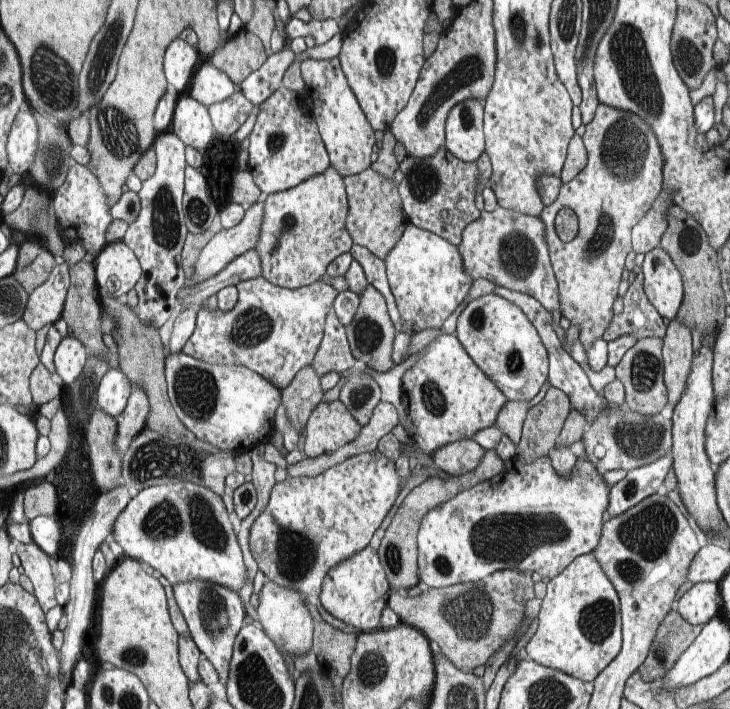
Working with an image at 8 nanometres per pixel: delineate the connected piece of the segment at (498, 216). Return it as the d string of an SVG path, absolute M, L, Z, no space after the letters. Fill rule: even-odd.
M497 207L494 211L480 211L480 218L468 223L458 244L463 265L472 280L486 278L496 285L535 298L547 311L560 310L556 274L550 262L546 242L546 226L540 217ZM516 236L516 250L514 250Z

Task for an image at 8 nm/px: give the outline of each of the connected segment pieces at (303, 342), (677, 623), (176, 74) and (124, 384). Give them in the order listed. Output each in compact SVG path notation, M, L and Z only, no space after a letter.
M264 277L240 282L238 290L238 304L228 312L218 308L212 311L207 303L197 307L194 332L182 350L206 363L248 367L283 391L302 368L315 360L327 317L340 292L320 281L299 289L280 288Z
M670 610L658 626L644 664L637 670L642 680L650 682L664 678L664 674L678 662L702 629L700 625L686 622L678 610Z
M175 38L170 42L163 58L163 69L166 80L179 93L185 94L191 86L195 76L198 60L203 60L196 48L184 42L182 38Z
M109 368L94 393L94 402L108 416L117 417L126 408L132 382L121 368Z

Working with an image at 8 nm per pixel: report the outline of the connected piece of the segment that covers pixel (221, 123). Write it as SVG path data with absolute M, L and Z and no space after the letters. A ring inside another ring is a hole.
M238 84L235 86L235 93L226 100L211 105L212 122L216 132L224 136L232 136L236 130L246 122L251 114L254 105L242 92Z

